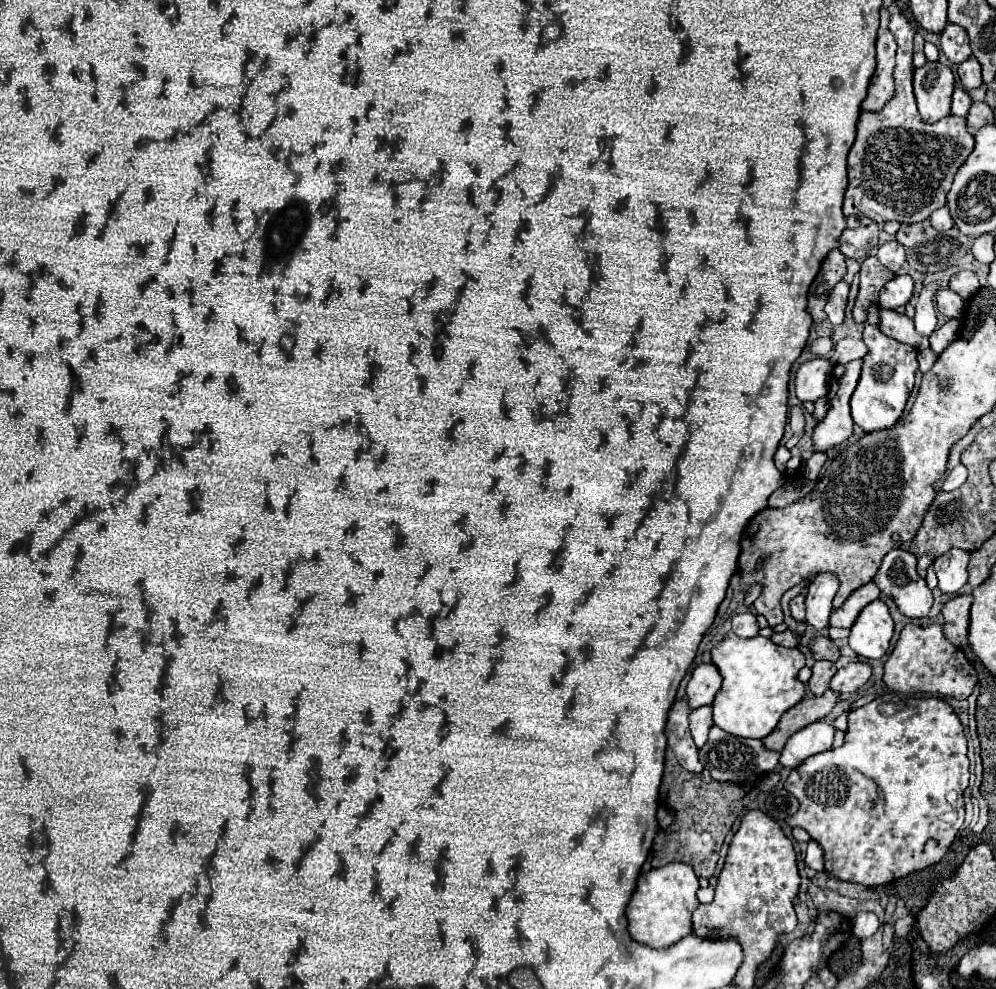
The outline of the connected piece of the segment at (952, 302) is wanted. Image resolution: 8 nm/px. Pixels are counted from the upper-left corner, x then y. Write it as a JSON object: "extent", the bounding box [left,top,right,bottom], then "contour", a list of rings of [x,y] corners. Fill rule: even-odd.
{"extent":[936,288,964,318],"contour":[[[944,288],[936,294],[936,308],[940,314],[944,314],[948,318],[960,318],[962,308],[964,308],[964,300],[956,292]]]}

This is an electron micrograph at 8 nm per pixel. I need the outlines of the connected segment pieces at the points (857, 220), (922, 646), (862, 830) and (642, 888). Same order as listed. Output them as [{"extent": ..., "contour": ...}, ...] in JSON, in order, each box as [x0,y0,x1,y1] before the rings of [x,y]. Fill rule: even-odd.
[{"extent":[840,216,880,260],"contour":[[[848,216],[846,228],[840,236],[840,250],[844,252],[846,258],[854,260],[866,258],[878,246],[878,236],[880,228],[874,220],[866,216]]]},{"extent":[884,624,976,698],"contour":[[[908,624],[896,642],[890,658],[884,664],[884,684],[888,690],[900,694],[934,694],[934,696],[954,696],[954,698],[968,698],[976,684],[976,672],[964,652],[950,644],[944,638],[942,626],[916,626]]]},{"extent":[784,694,970,886],"contour":[[[882,694],[882,696],[874,698],[870,704],[856,708],[848,714],[846,742],[840,748],[820,752],[790,772],[790,776],[784,782],[784,788],[798,798],[800,808],[796,814],[788,816],[786,822],[792,828],[794,826],[804,828],[822,846],[826,872],[830,872],[832,876],[836,876],[840,880],[848,880],[848,882],[866,884],[866,886],[894,882],[894,880],[910,874],[914,870],[922,870],[922,868],[928,868],[928,866],[940,862],[940,858],[946,854],[948,846],[952,844],[952,840],[956,838],[956,834],[964,822],[964,796],[962,794],[964,794],[964,788],[968,786],[968,778],[970,778],[968,766],[970,766],[970,760],[966,756],[964,728],[962,728],[962,722],[958,720],[958,716],[954,714],[954,710],[950,708],[950,704],[946,704],[940,698],[906,698],[906,696],[902,698],[900,694]],[[930,840],[934,840],[936,846],[926,846]]]},{"extent":[626,864,698,948],"contour":[[[666,864],[638,878],[638,886],[626,908],[630,936],[650,948],[668,948],[692,932],[692,912],[698,908],[698,878],[688,864]]]}]

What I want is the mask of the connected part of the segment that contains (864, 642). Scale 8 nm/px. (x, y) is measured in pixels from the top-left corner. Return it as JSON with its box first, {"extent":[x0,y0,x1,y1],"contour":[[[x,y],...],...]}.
{"extent":[850,600,894,658],"contour":[[[882,600],[870,602],[850,630],[850,648],[864,658],[882,658],[894,636],[894,620]]]}

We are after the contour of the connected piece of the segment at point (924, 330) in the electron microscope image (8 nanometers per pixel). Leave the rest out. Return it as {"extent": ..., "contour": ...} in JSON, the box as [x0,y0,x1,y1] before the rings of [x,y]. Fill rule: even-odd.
{"extent":[914,286,936,337],"contour":[[[926,286],[918,300],[916,300],[916,316],[914,316],[914,324],[916,330],[922,336],[929,337],[934,328],[936,328],[936,310],[934,310],[934,286]]]}

